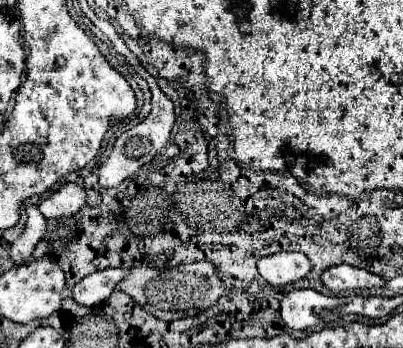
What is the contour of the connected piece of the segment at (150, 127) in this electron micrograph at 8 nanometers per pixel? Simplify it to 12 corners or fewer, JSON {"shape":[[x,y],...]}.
{"shape":[[140,63],[152,111],[116,139],[98,169],[100,187],[118,187],[162,149],[174,103]]}

